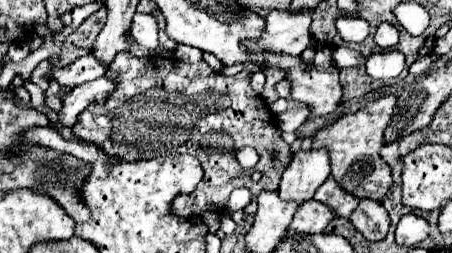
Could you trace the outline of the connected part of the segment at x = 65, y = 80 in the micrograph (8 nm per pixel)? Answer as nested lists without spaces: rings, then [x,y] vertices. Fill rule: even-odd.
[[[86,54],[82,58],[78,58],[74,64],[66,66],[66,68],[54,68],[50,74],[46,74],[46,80],[56,80],[62,88],[74,88],[78,84],[96,80],[100,76],[106,74],[108,68],[102,68],[102,64],[98,64],[98,60],[94,60],[94,56]]]

